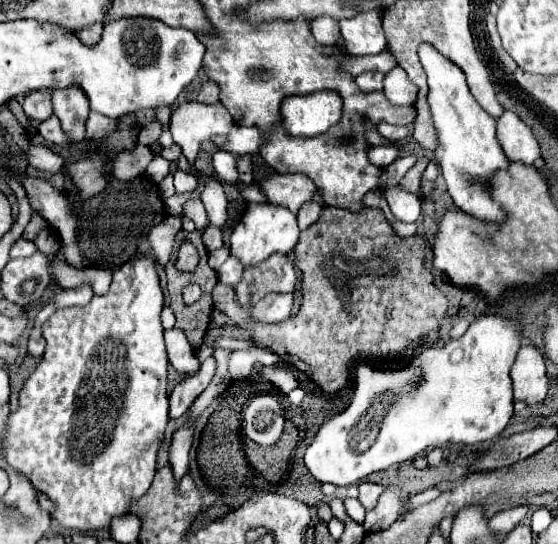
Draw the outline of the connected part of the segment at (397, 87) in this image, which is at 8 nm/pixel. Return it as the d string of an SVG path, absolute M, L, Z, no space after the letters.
M394 67L390 73L386 73L384 93L386 93L388 101L394 105L414 105L418 87L410 81L410 77L404 69Z

